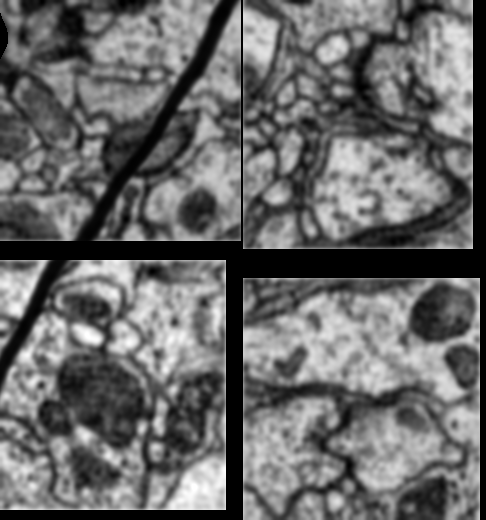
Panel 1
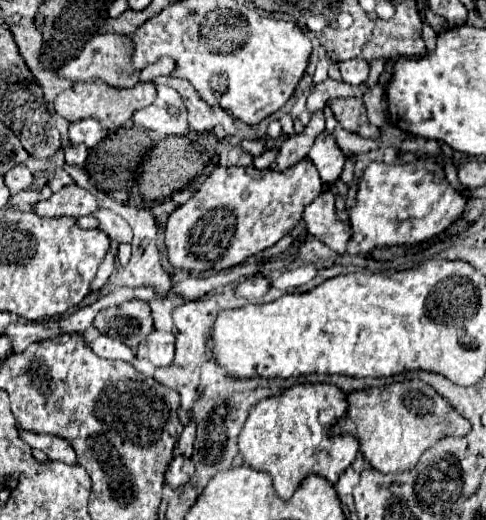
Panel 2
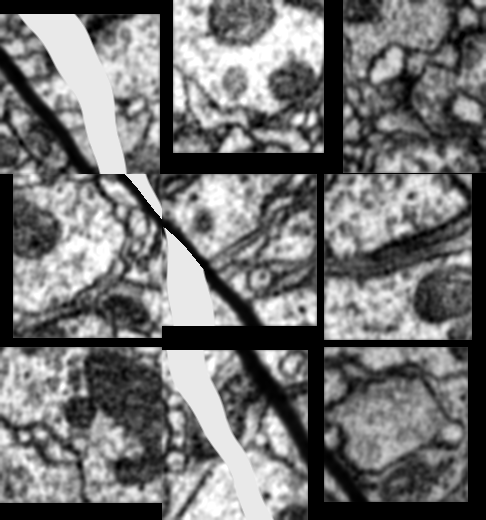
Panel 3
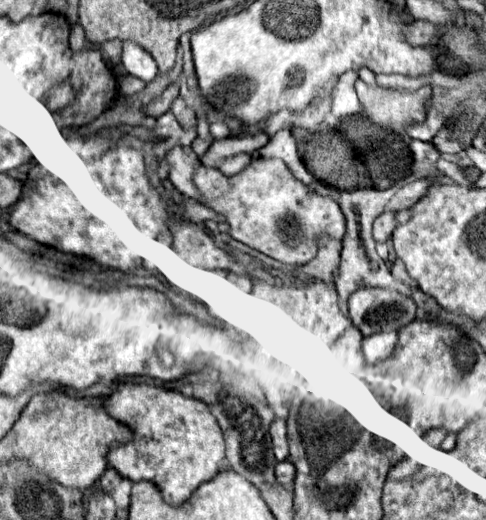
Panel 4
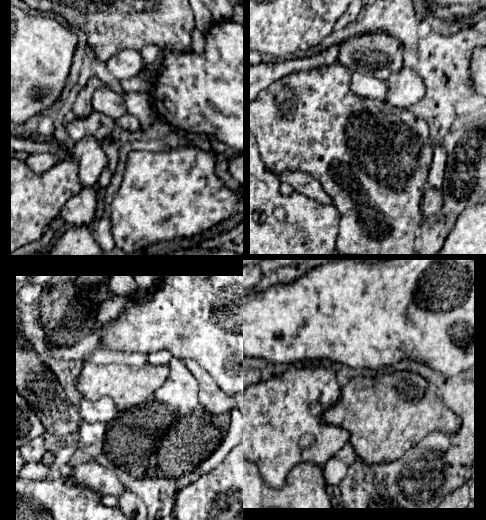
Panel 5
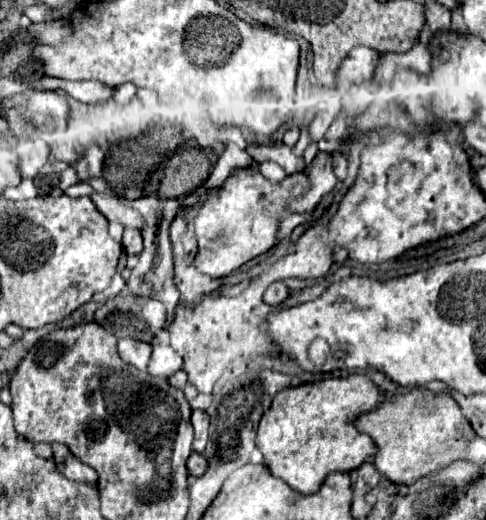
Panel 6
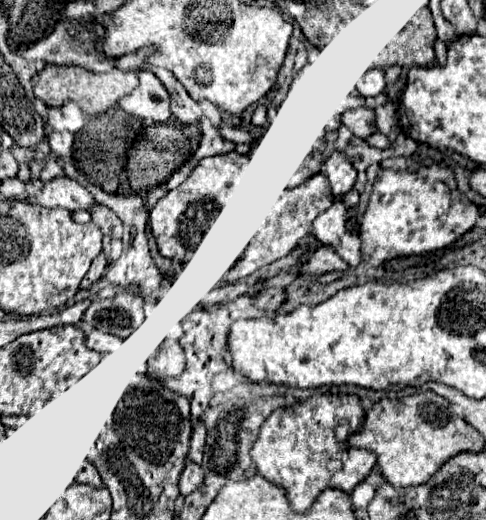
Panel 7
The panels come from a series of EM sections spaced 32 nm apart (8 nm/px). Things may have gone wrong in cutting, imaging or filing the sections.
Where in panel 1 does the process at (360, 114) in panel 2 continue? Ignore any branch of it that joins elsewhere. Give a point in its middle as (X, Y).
(308, 88)

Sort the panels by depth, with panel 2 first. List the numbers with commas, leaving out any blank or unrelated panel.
2, 7, 5, 1, 4, 3, 6

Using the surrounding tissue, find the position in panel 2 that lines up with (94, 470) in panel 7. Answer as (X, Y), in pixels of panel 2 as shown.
(69, 450)

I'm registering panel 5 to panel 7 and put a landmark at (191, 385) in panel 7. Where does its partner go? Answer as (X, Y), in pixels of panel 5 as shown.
(431, 111)

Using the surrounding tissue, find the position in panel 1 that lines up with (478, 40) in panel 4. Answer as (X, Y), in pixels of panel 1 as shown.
(23, 24)

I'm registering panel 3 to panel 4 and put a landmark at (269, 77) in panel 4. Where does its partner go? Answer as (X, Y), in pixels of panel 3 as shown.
(260, 74)

